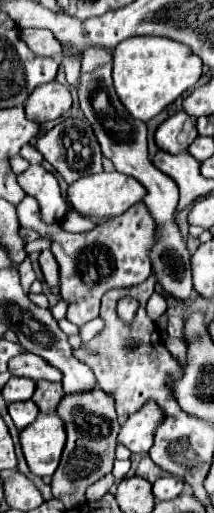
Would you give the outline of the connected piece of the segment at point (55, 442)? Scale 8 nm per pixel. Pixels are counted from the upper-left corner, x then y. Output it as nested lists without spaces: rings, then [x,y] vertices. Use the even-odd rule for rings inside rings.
[[[40,414],[28,428],[20,432],[20,444],[28,468],[36,476],[52,476],[58,468],[66,432],[60,416]]]

